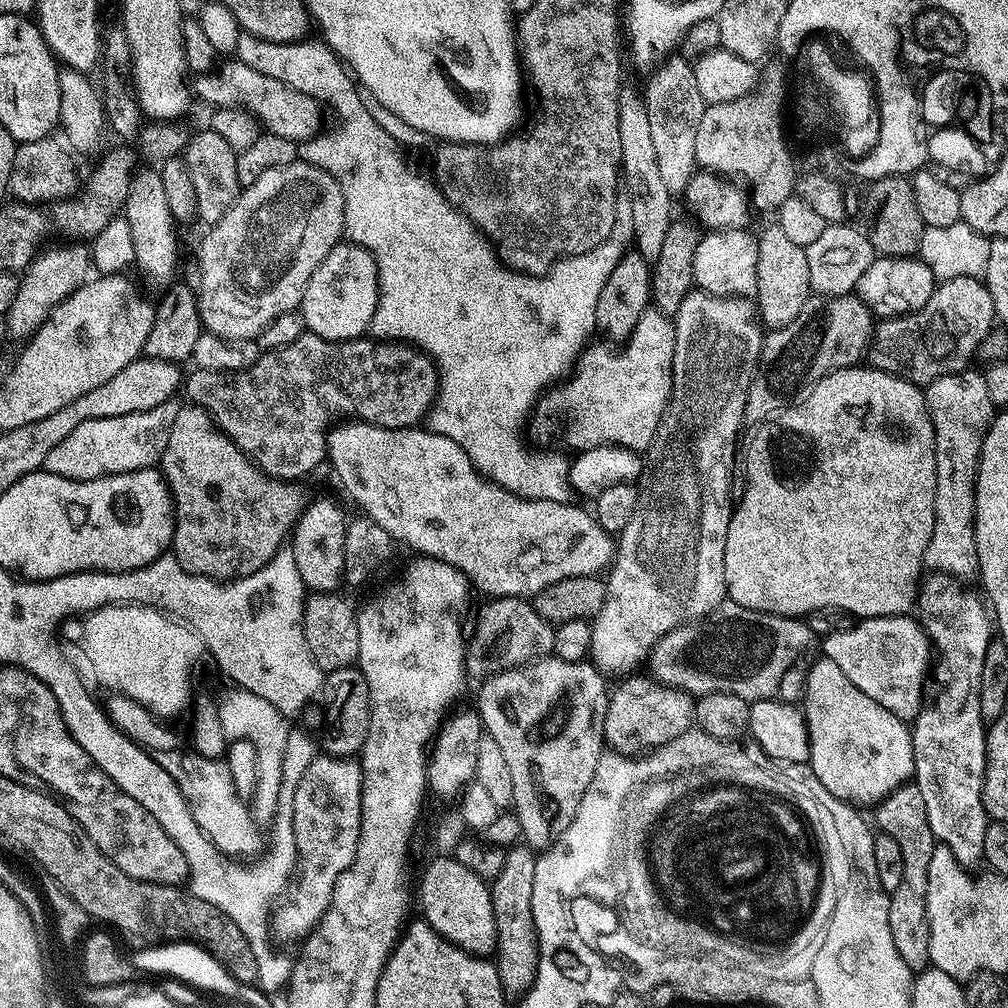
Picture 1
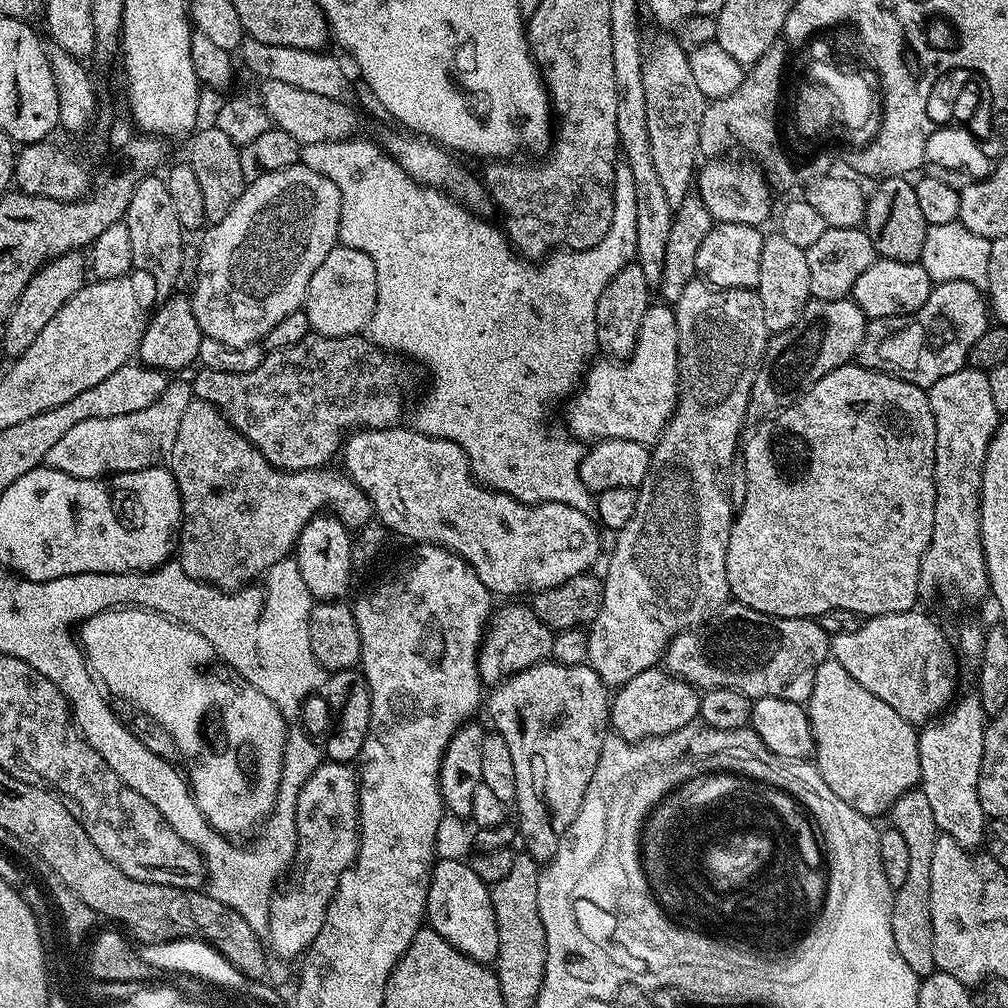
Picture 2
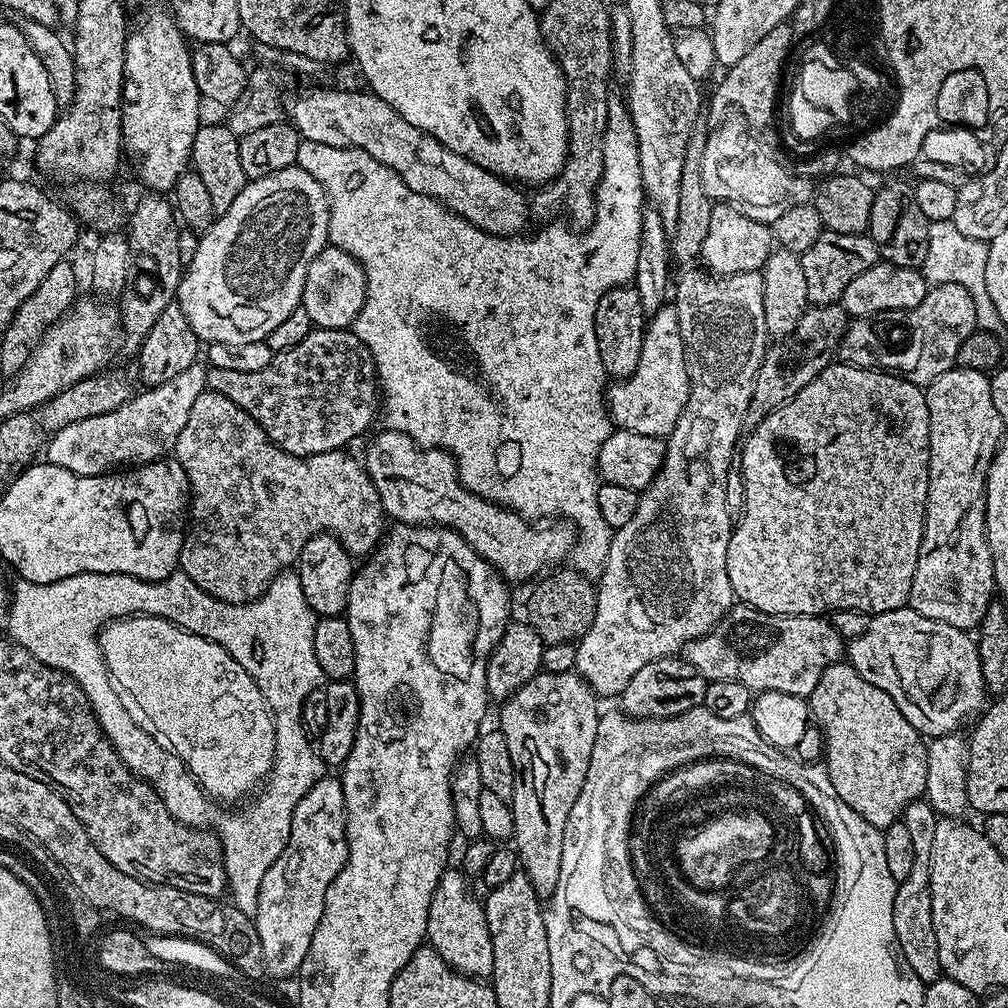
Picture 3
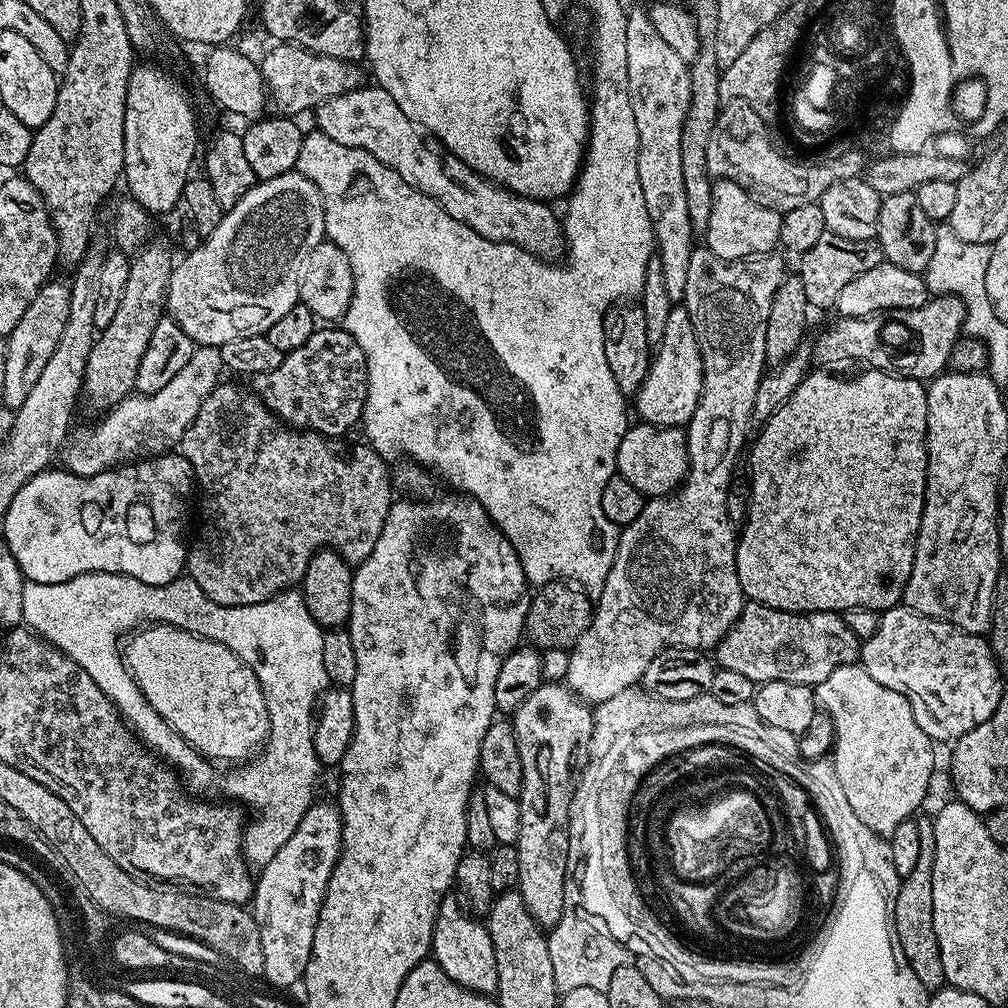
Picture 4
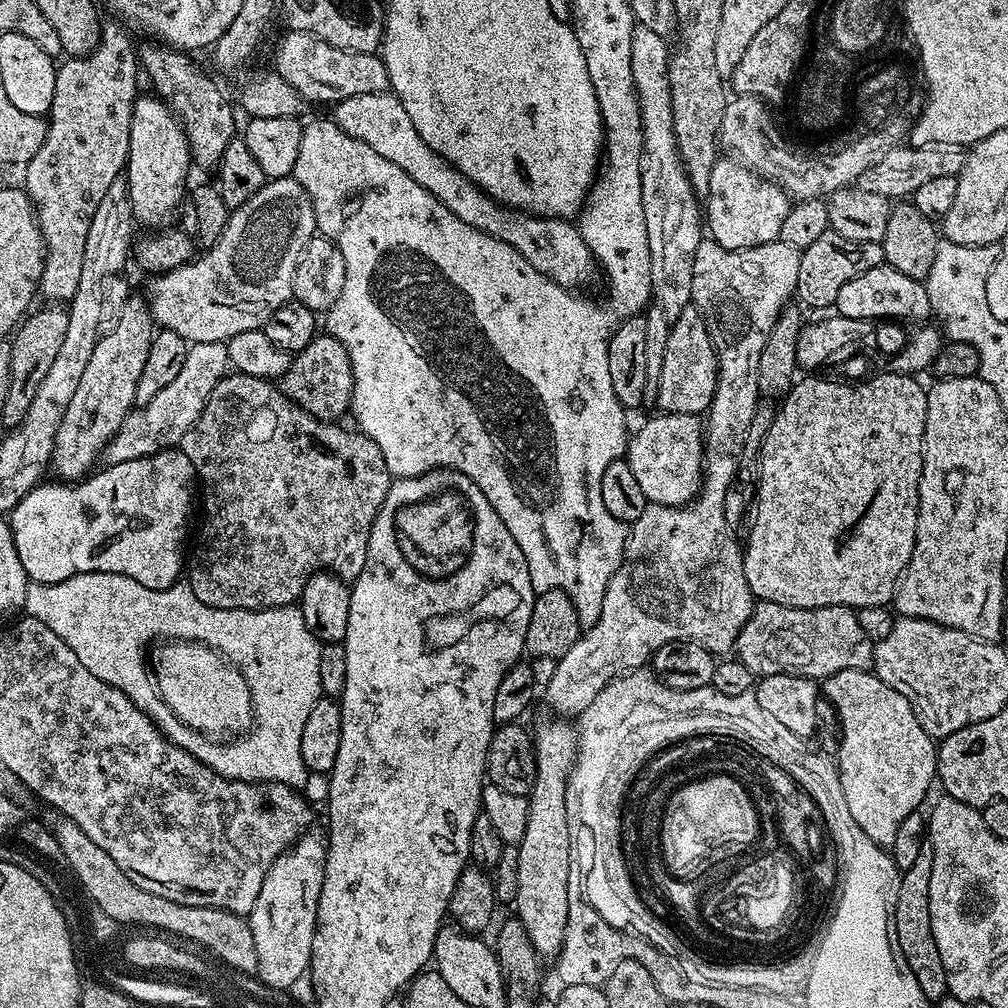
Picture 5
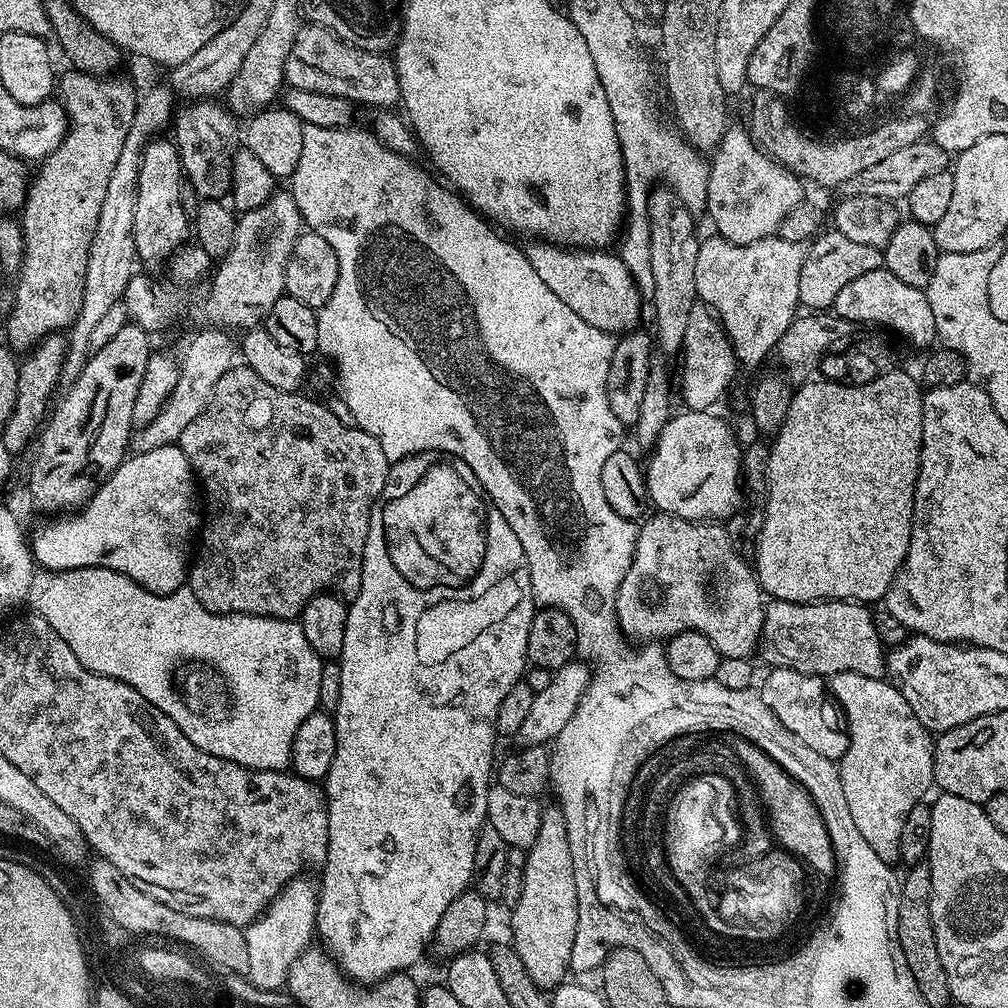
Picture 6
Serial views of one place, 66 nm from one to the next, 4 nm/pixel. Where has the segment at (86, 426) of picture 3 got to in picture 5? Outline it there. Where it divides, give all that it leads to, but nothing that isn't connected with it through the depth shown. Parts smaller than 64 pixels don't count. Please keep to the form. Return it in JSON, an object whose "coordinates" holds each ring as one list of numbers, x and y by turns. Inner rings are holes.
{"coordinates":[[225,341,198,342,191,345,186,354,186,362,182,362,178,378,174,378,174,382,165,386,148,404,133,407,122,426,118,426,114,438,104,447,103,459,108,464,134,462,134,458,146,458,150,454,175,449,190,430,190,426,198,422,210,398,210,390,218,386,229,368,228,345]]}

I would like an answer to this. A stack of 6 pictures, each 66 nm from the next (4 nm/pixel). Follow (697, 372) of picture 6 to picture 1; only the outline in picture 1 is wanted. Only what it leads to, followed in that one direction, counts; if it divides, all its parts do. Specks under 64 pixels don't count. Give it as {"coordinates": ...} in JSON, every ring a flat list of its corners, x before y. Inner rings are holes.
{"coordinates":[[650,306,642,314,642,318,638,318,632,335,623,341,622,346,589,343,576,357,570,379,564,378,551,385,536,401,536,407,532,409,526,421,527,435,529,432,533,442,544,447,541,449,563,450,565,453,572,452,571,454,579,454,607,444,623,446,639,453,651,448,658,422,670,398,675,341,675,323,665,313]]}

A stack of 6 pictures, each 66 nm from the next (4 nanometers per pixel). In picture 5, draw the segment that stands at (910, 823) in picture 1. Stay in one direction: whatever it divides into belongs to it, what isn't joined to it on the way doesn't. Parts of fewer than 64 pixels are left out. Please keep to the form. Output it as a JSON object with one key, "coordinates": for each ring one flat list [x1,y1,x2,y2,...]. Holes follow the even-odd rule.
{"coordinates":[[927,842,922,846,914,866,903,869,898,886,898,902,894,906,894,934,898,938,900,952,910,966,910,974,922,986,922,994,930,1002,943,1000,949,995,946,970,934,943,934,930,930,930,930,869,934,866,934,846]]}

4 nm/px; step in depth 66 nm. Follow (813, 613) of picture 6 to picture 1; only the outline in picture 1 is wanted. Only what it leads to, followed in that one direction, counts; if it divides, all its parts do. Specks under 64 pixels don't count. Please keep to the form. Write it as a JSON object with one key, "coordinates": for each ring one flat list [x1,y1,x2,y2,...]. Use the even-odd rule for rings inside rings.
{"coordinates":[[725,602,716,609,714,621,711,619,693,620,691,624,683,624,670,634,666,634,652,648,647,656,651,679,666,688,676,688,679,692,687,692,693,698,706,694,738,694,738,698,746,701,754,700,786,700,796,702,803,697,804,683,812,662,818,652,817,633,808,628,803,619,790,616,775,616,765,612,755,612,731,602]]}

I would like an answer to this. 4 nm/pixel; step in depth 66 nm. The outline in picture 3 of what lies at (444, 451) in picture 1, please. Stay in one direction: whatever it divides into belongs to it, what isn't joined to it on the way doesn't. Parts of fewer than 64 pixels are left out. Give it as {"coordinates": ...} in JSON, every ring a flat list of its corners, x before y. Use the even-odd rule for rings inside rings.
{"coordinates":[[383,431,369,442,368,453,362,456,362,463,364,469,368,471,372,485,378,490,385,513,391,519,393,516,393,521,401,524,451,528,508,582,532,579,535,581,545,570,563,565,560,563,563,560,565,563,571,557,572,550,577,546,578,541,578,533,571,523,552,522,547,526,537,526,525,520,523,516,519,516,517,512,511,512,500,504,483,500,482,497,466,490,466,486,460,481,456,460,448,452,443,452,441,448,421,448,419,444,401,432]]}

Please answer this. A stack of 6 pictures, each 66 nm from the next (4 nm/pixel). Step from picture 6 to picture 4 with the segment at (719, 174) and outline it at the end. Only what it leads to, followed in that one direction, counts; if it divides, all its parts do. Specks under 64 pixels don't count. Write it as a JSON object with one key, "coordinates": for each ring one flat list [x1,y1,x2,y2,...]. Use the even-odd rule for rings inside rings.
{"coordinates":[[716,180,712,185,706,246,719,260,747,260,769,255,780,242,780,218,781,213,757,202,742,185,733,180]]}

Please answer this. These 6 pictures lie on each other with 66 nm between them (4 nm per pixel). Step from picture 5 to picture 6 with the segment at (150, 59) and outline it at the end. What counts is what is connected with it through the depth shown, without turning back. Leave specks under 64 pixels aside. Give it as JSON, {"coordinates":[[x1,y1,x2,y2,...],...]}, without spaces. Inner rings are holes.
{"coordinates":[[196,98,181,103,174,112,174,143,180,155,180,170,201,200,223,201,231,193,234,154,242,147,242,132,239,127,236,129,237,117,218,101]]}

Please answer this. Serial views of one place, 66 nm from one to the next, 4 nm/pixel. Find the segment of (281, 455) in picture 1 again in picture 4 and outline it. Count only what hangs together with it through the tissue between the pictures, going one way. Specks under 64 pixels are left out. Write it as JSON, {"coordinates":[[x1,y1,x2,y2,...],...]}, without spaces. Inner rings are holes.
{"coordinates":[[320,326,306,338,298,350,284,353,282,362,266,374,251,377,251,391,268,407,281,422,289,428,316,432,319,436,343,437,352,427,361,423,364,415,364,403,368,397,368,363,364,361,362,348,348,332,340,326]]}

